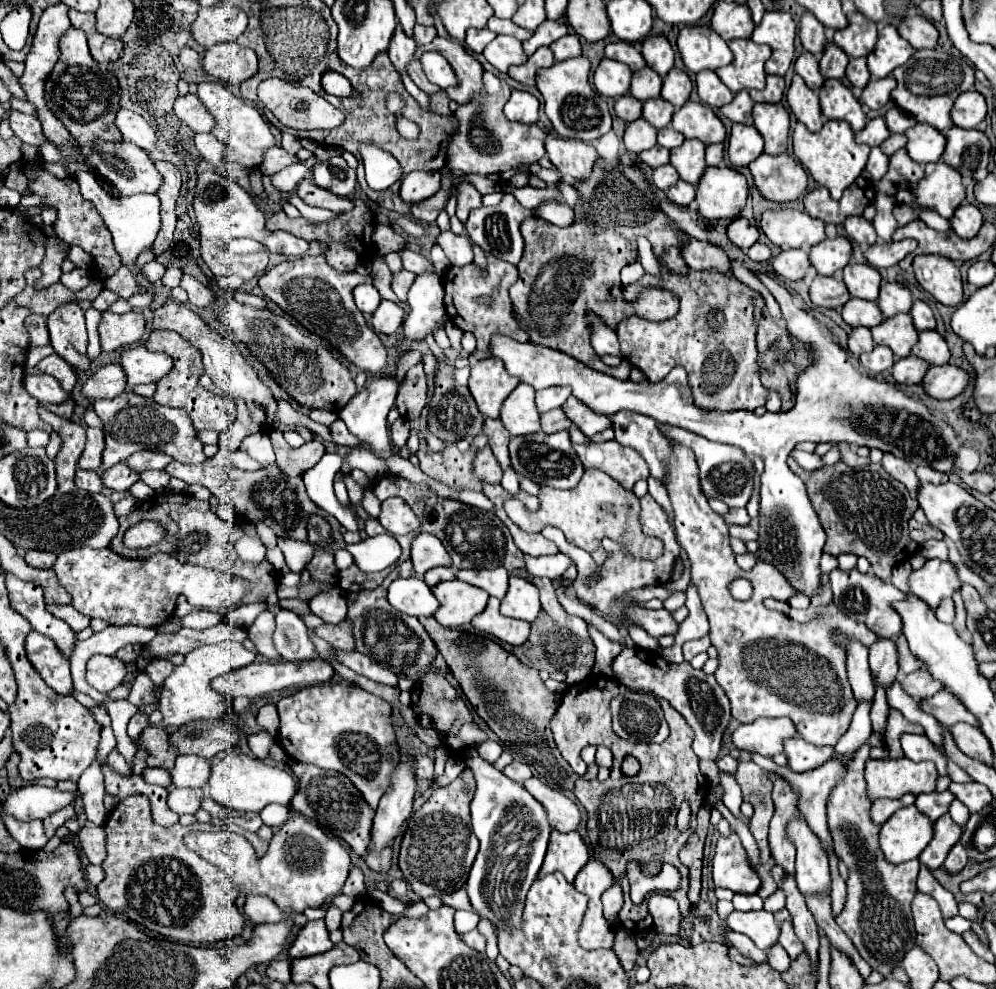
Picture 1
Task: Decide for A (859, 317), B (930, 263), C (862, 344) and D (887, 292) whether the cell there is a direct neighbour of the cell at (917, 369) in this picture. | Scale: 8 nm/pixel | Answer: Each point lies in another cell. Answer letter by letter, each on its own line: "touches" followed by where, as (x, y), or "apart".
A: apart
B: apart
C: apart
D: apart

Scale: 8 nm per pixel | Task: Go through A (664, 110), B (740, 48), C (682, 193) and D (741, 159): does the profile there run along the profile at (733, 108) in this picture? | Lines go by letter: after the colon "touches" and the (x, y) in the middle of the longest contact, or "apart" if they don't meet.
A: apart
B: touches (741, 90)
C: apart
D: touches (743, 123)

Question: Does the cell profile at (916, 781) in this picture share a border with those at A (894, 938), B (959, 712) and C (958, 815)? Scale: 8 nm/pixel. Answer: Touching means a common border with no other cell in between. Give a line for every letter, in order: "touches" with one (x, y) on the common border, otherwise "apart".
A: touches (865, 782)
B: apart
C: apart

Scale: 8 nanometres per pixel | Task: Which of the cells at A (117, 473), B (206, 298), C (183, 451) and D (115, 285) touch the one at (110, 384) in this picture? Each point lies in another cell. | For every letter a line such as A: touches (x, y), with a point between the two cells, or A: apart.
A: apart
B: apart
C: touches (110, 398)
D: apart

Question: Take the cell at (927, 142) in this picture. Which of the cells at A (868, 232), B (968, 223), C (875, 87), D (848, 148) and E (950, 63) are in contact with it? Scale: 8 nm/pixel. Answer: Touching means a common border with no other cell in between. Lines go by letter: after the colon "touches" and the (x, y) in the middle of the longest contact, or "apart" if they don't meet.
A: apart
B: apart
C: apart
D: apart
E: touches (930, 125)

